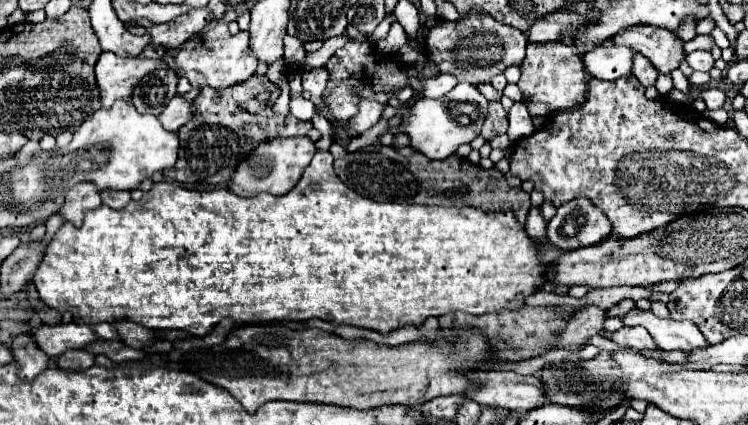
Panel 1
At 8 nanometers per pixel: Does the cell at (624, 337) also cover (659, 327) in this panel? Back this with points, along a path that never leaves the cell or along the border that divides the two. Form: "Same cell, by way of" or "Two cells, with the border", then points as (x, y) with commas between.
Two cells, with the border (624, 325), (631, 327), (644, 327), (650, 333), (650, 336), (654, 339), (654, 342), (656, 342), (656, 344), (659, 346), (659, 349)

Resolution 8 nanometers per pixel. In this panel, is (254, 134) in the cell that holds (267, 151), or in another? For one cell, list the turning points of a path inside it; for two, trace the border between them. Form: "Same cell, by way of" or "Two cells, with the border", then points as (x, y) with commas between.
Two cells, with the border (235, 174), (238, 164), (249, 158), (250, 154), (257, 150), (262, 142), (272, 141), (279, 137), (304, 136)

